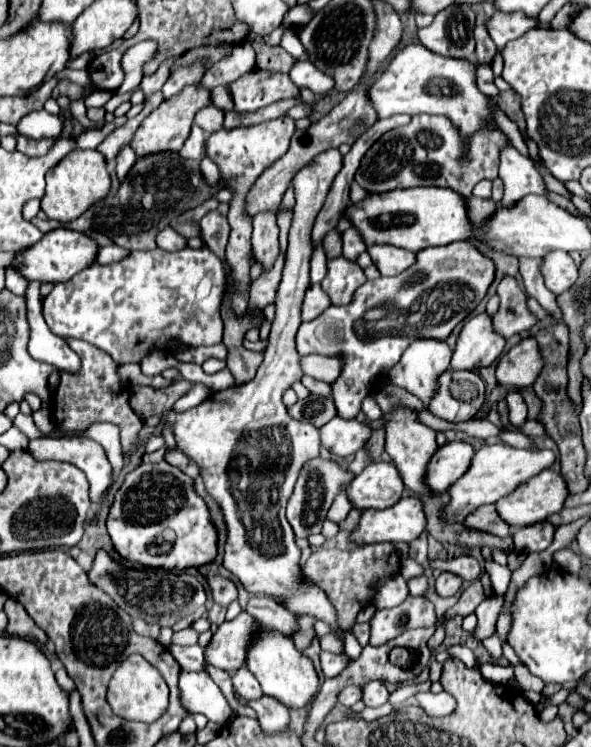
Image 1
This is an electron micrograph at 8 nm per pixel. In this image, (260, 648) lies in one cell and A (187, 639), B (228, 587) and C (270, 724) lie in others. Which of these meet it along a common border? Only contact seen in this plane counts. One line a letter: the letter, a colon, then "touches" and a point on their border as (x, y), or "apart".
A: apart
B: apart
C: touches (277, 701)

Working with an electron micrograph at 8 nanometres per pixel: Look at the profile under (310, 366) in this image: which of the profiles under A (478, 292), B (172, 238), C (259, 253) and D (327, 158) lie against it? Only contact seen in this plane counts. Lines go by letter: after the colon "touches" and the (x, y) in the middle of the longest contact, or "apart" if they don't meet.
A: touches (329, 355)
B: apart
C: apart
D: touches (300, 366)

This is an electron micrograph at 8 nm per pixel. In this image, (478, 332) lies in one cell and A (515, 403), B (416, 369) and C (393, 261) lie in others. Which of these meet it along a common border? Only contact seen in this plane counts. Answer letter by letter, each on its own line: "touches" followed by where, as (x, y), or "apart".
A: apart
B: touches (450, 359)
C: apart

